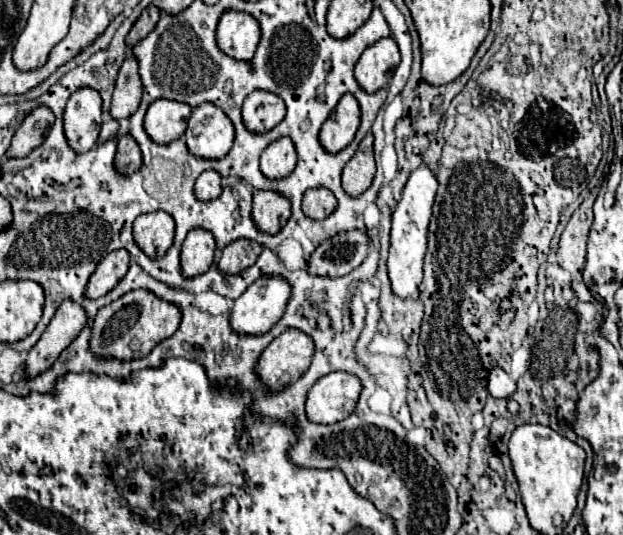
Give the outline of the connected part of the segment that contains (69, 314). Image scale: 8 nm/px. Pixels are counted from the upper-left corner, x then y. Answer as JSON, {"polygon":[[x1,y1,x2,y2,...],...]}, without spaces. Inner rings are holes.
{"polygon":[[64,300,58,306,58,310,56,310,54,318,50,320,48,328,44,330,42,338,28,352,26,374,36,376,36,374,48,370,54,364,54,360,60,356,60,352,86,326,86,322,88,322,86,310,74,300]]}

